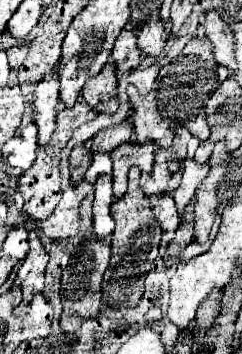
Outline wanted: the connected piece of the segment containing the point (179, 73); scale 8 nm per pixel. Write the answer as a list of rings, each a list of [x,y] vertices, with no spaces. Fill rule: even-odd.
[[[190,35],[190,41],[185,45],[185,49],[176,58],[171,59],[167,65],[164,65],[165,67],[159,67],[158,58],[156,58],[152,67],[142,70],[142,73],[146,75],[145,80],[155,80],[153,91],[150,90],[142,95],[138,89],[138,93],[135,93],[135,89],[133,89],[135,85],[127,87],[135,143],[143,145],[145,141],[151,139],[151,143],[155,147],[169,147],[171,145],[171,129],[177,129],[179,125],[185,125],[191,131],[191,135],[201,141],[205,141],[209,137],[205,105],[207,105],[207,99],[217,89],[217,67],[219,65],[213,59],[211,43],[207,39],[199,41],[199,39],[193,38],[196,37]],[[152,70],[156,70],[158,73],[154,73]],[[137,94],[141,97],[137,97]]]

